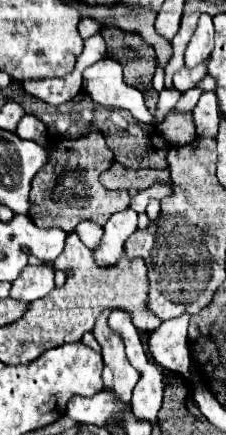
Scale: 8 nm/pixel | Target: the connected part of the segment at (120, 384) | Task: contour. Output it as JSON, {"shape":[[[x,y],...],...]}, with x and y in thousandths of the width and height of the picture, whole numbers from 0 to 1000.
{"shape":[[[465,715],[447,729],[429,729],[420,756],[412,756],[412,770],[447,793],[447,816],[465,830],[456,890],[500,894],[518,903],[518,913],[535,913],[535,922],[571,922],[580,899],[588,899],[597,880],[615,876],[615,857],[580,844],[580,834],[553,821],[553,798],[544,798],[535,770],[518,770],[482,756],[482,743],[473,743],[482,720],[491,715]]]}

